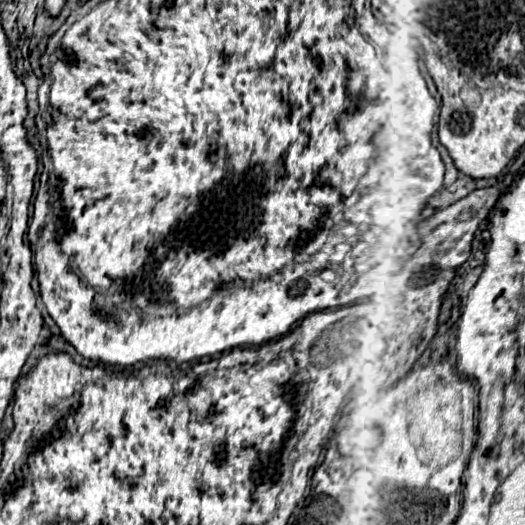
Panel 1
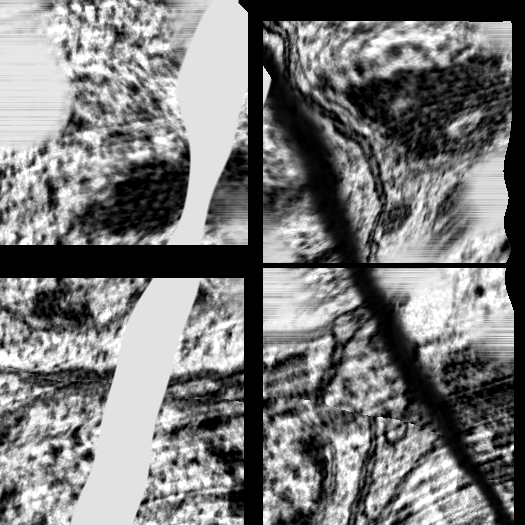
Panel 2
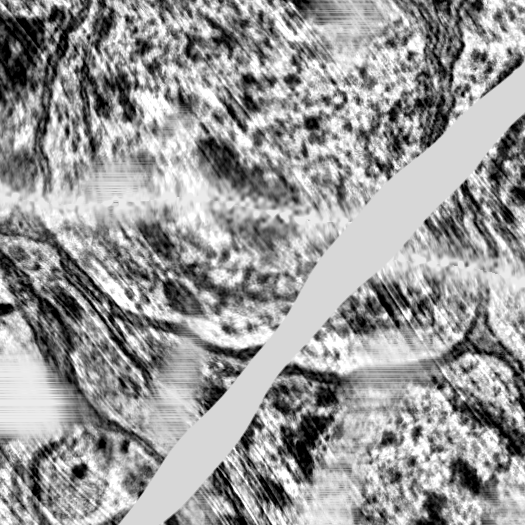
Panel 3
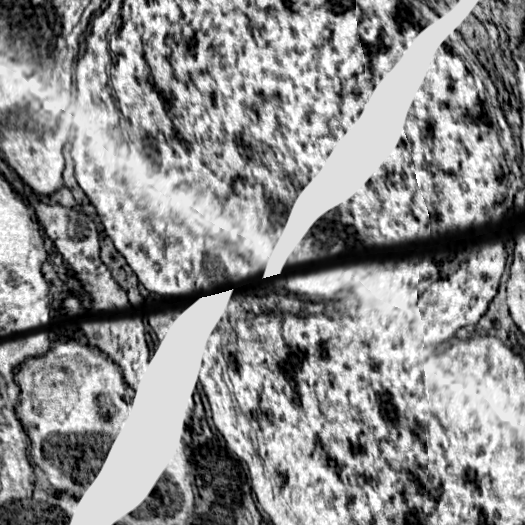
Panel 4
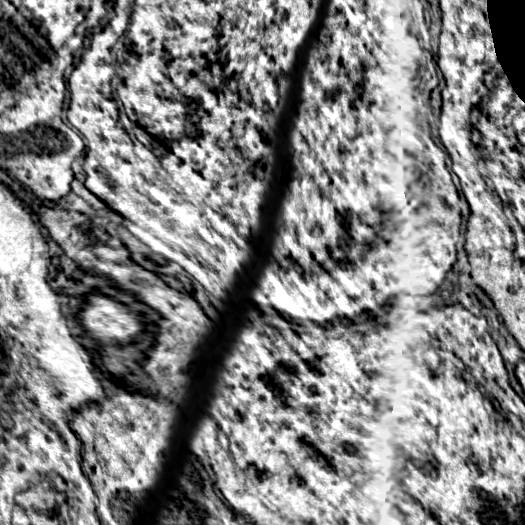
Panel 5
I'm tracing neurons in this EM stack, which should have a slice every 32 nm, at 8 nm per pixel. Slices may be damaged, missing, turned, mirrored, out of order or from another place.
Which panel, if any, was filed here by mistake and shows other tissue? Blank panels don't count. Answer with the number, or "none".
none

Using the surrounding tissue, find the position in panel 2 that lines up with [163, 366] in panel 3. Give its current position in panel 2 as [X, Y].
[296, 390]

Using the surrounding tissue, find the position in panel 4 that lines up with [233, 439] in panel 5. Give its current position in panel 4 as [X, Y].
[263, 437]

